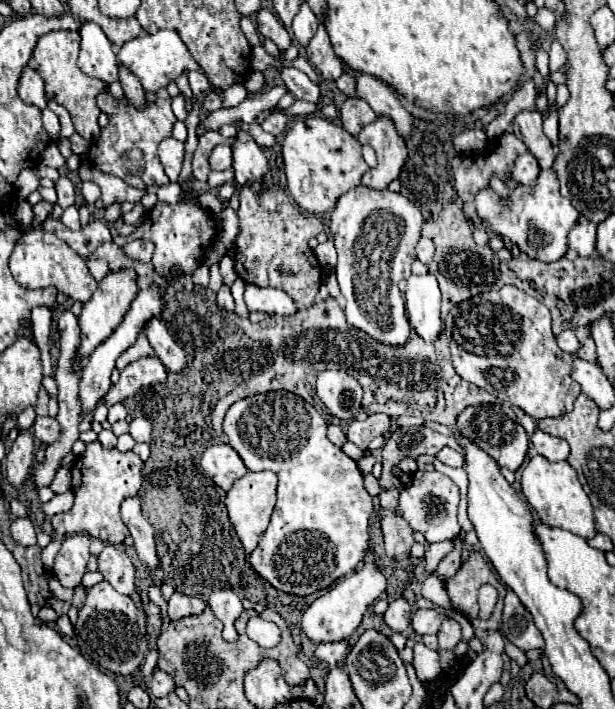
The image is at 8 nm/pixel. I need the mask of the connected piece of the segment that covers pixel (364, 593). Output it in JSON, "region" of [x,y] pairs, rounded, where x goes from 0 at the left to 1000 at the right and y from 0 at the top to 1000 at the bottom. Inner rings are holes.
{"region":[[[600,776],[590,798],[584,798],[571,812],[551,815],[541,824],[545,829],[532,829],[532,835],[525,832],[522,841],[496,860],[489,872],[489,883],[493,883],[493,891],[502,897],[502,903],[515,908],[561,903],[580,889],[597,855],[607,852],[607,846],[613,846],[626,835],[626,812],[613,804],[613,790],[616,790],[613,779]]]}

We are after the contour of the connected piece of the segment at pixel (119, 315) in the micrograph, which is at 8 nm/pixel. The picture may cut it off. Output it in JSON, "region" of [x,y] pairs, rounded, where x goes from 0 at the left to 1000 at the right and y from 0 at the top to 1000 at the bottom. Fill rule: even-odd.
{"region":[[[197,378],[190,384],[177,384],[158,403],[158,412],[151,415],[151,423],[145,423],[145,429],[135,432],[135,440],[128,446],[128,460],[132,460],[132,496],[125,496],[125,502],[138,505],[145,502],[158,485],[164,485],[200,451],[200,446],[210,437],[210,429],[216,426],[216,420],[223,417],[226,406],[223,406],[223,384],[220,378]]]}

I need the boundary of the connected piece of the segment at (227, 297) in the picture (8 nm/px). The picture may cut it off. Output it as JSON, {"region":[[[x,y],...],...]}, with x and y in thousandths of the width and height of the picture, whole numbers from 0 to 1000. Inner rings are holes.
{"region":[[[363,401],[359,406],[356,406],[356,412],[353,412],[353,429],[363,434],[363,437],[372,437],[372,440],[379,440],[379,434],[382,434],[382,429],[379,429],[379,420],[376,420],[376,412],[372,412],[372,406]]]}

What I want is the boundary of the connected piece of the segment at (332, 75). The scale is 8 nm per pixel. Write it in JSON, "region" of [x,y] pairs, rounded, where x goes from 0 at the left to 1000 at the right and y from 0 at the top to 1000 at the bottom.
{"region":[[[519,34],[515,48],[499,62],[496,76],[499,76],[499,85],[506,87],[506,93],[519,102],[519,107],[525,113],[548,113],[558,104],[558,90],[541,76],[541,68],[535,62],[535,51],[532,51],[525,34]]]}

